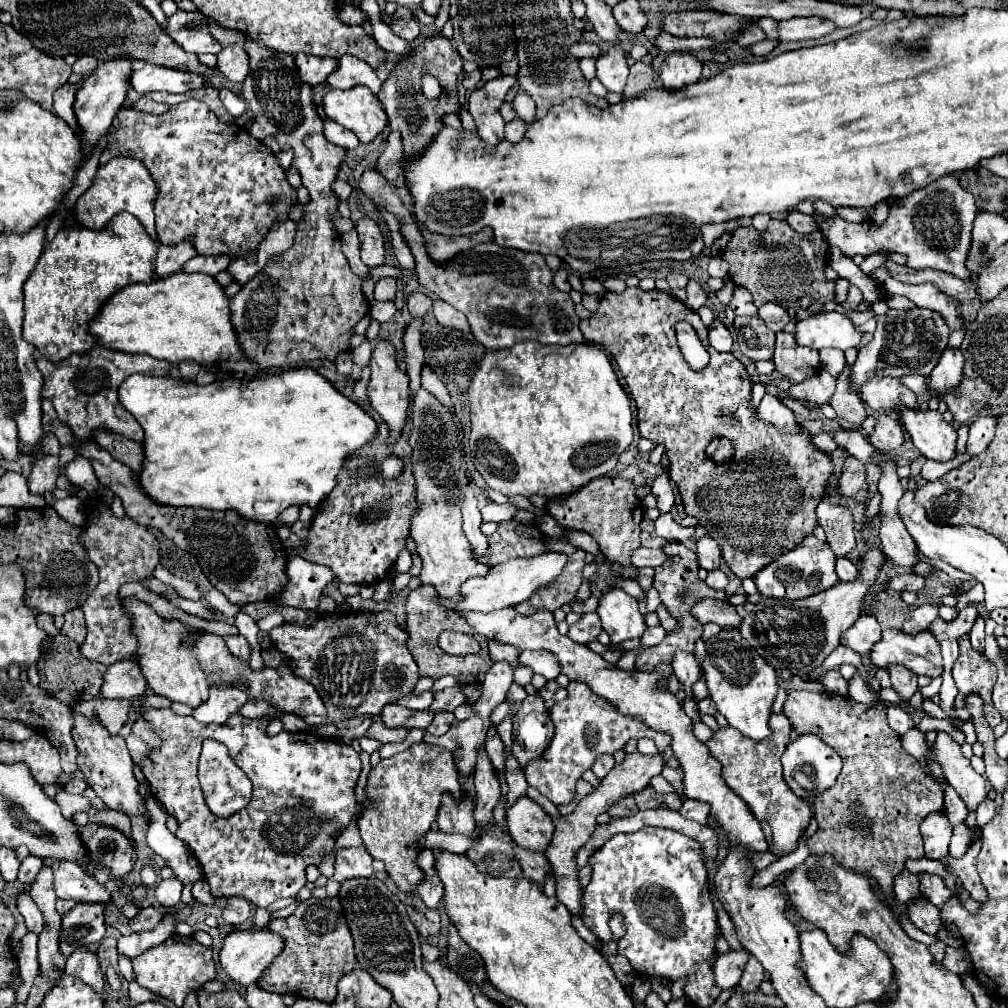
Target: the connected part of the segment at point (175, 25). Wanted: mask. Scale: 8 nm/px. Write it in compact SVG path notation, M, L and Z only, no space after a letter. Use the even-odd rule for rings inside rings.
M176 11L170 17L168 35L188 53L220 53L220 43L208 31L208 19L196 11Z

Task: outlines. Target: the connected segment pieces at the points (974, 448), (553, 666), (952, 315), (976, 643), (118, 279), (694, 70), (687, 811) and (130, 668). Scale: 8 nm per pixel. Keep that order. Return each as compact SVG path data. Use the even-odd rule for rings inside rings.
M992 415L978 417L978 419L972 423L972 427L970 427L970 437L968 437L966 451L968 451L970 455L982 453L982 451L990 445L990 441L994 439L996 425L998 425L998 417L992 417Z
M546 649L540 651L520 651L518 657L520 665L528 665L534 669L534 673L544 675L546 679L556 679L562 673L562 665L558 657Z
M888 279L884 283L884 289L890 295L904 295L910 301L914 301L918 307L928 307L932 311L944 313L944 317L948 317L948 325L952 325L952 329L960 329L964 327L964 323L958 319L958 311L956 311L956 303L952 299L948 299L948 295L944 295L934 283L920 283L920 285L908 285L908 283L898 283L896 279Z
M980 615L980 617L977 617L974 627L972 628L969 636L971 640L971 644L974 647L974 649L979 649L980 652L983 652L984 645L985 645L985 623L984 623L984 617Z
M128 212L114 216L100 231L72 229L72 225L60 227L56 237L46 243L42 257L38 259L34 271L24 283L24 309L26 309L24 339L28 339L28 343L32 343L50 361L68 359L72 353L86 353L96 345L94 337L88 333L90 321L100 313L106 299L116 291L120 291L122 287L130 283L154 281L154 273L152 273L154 259L156 259L155 241L142 224Z
M670 53L662 61L660 79L668 89L682 89L696 83L702 73L702 61L692 53Z
M684 799L684 805L680 809L680 815L686 817L686 819L694 819L694 821L706 825L708 815L710 815L710 807L708 807L708 803L702 803L702 801Z
M132 659L118 661L108 667L100 695L104 699L132 699L142 697L146 691L146 679L140 667Z

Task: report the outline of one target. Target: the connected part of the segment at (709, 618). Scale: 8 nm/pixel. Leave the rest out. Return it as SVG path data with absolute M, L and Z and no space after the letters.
M704 599L694 609L692 615L700 623L716 623L720 627L740 627L742 617L736 613L736 607L728 601L716 601L716 599Z

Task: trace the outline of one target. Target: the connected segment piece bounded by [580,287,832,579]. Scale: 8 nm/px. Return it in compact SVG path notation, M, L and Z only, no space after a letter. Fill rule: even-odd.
M628 287L624 293L606 291L594 317L580 323L580 331L588 343L596 345L596 341L600 341L600 345L616 359L618 369L622 371L636 401L642 437L664 443L670 461L668 473L680 489L686 513L696 517L698 525L702 525L706 533L718 541L722 557L736 577L754 577L760 569L764 569L782 553L794 549L806 535L814 531L816 503L822 499L826 481L832 475L830 455L814 447L812 435L806 427L790 435L778 431L772 423L758 419L756 409L750 405L752 383L748 381L744 365L732 353L720 353L710 347L706 325L696 311L658 289L642 291L640 287ZM678 321L688 321L710 353L710 361L702 371L694 371L680 353L674 329ZM716 437L726 437L734 445L734 455L726 463L714 463L710 457L706 457L708 441Z

